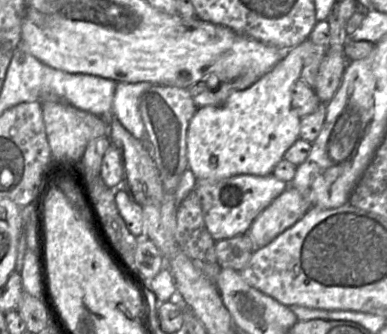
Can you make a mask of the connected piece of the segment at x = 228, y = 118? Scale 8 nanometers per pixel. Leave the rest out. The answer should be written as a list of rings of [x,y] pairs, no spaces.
[[[309,39],[305,40],[303,43],[291,48],[288,51],[284,52],[283,58],[280,62],[266,75],[257,80],[250,87],[241,90],[235,91],[229,95],[227,100],[222,105],[209,105],[205,107],[198,108],[193,115],[192,119],[189,122],[187,130],[187,159],[188,159],[188,168],[192,170],[196,179],[225,179],[235,175],[249,174],[255,176],[266,176],[273,172],[274,167],[281,161],[284,157],[285,152],[300,138],[300,119],[293,111],[291,107],[291,94],[292,87],[298,79],[301,79],[301,71],[304,66],[305,61],[316,51],[316,47],[325,47],[317,46],[313,44]]]

